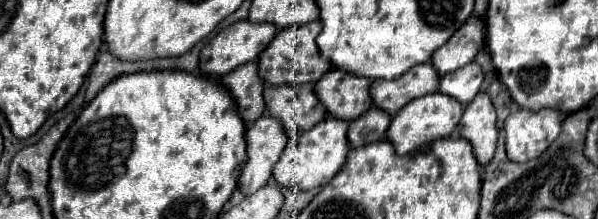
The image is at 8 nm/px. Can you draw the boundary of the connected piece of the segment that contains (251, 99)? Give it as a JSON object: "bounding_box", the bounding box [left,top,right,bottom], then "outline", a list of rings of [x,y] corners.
{"bounding_box":[221,63,265,123],"outline":[[[257,63],[239,65],[239,69],[221,77],[221,85],[231,93],[237,103],[239,117],[245,123],[253,123],[265,113],[263,79],[257,75]]]}

